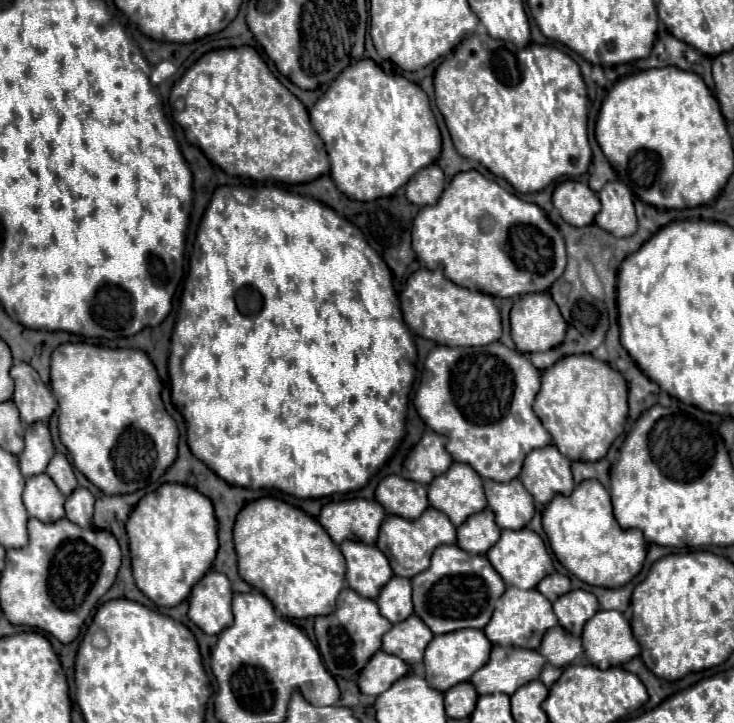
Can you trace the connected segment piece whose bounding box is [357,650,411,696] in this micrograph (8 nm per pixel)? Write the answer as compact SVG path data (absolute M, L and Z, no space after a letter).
M383 650L375 652L369 660L369 664L361 670L361 676L357 676L357 686L361 694L377 696L385 692L395 680L409 674L411 668L401 658L387 654Z

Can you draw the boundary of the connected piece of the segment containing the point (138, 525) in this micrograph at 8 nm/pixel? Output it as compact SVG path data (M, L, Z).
M163 484L157 492L151 492L143 500L139 500L135 510L129 514L127 536L135 584L157 606L177 606L179 602L183 602L191 592L191 586L211 568L219 546L213 504L209 504L209 498L205 494L185 484Z

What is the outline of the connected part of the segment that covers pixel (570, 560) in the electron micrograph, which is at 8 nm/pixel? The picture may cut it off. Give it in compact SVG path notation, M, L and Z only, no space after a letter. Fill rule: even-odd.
M583 480L569 496L555 496L543 510L543 530L557 560L591 586L619 588L639 574L645 560L645 538L637 528L623 530L611 508L607 488L597 480Z

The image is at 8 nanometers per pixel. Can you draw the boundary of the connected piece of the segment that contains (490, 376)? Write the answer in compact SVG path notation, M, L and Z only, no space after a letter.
M489 344L487 348L449 348L449 346L435 346L427 360L421 374L419 388L415 392L415 408L423 422L435 430L437 434L445 436L445 448L453 456L455 462L465 462L475 468L481 478L489 478L495 482L509 482L519 476L525 456L549 444L551 436L541 424L541 420L533 412L533 400L541 386L541 372L517 350L509 350L503 344Z

